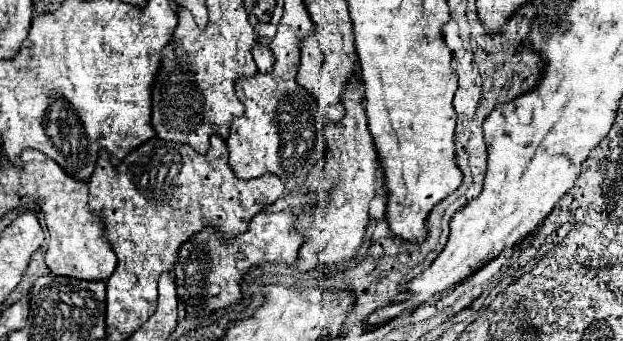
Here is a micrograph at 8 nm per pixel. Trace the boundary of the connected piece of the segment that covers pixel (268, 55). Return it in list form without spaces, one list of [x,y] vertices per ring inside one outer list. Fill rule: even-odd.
[[[257,40],[253,44],[253,58],[255,58],[255,64],[259,68],[261,74],[267,74],[269,70],[273,70],[273,52],[269,48],[263,48],[263,44]]]

